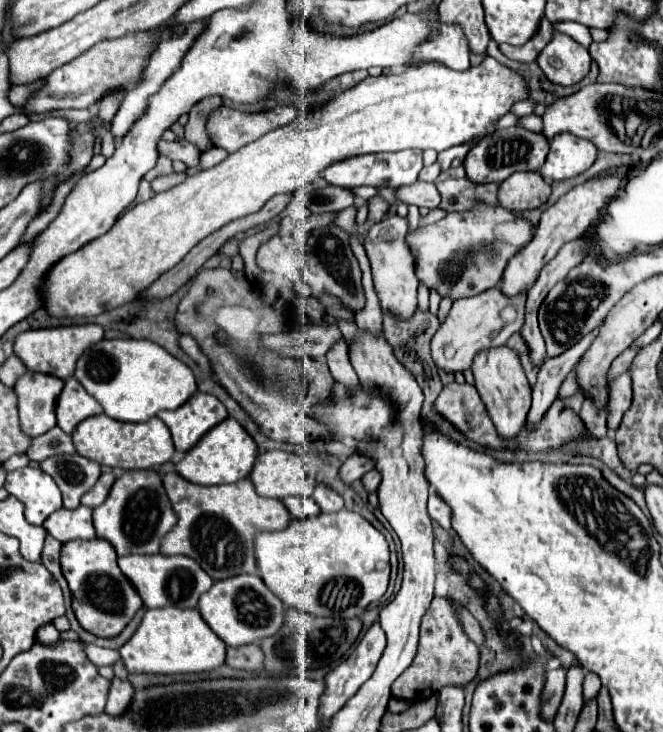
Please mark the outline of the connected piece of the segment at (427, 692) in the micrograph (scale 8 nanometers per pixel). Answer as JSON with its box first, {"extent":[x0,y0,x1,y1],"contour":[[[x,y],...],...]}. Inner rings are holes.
{"extent":[392,596,478,702],"contour":[[[436,596],[422,618],[418,654],[414,662],[394,680],[392,696],[404,698],[410,702],[430,698],[446,684],[464,686],[474,678],[476,670],[478,670],[478,646],[464,634],[450,602],[446,598]]]}

